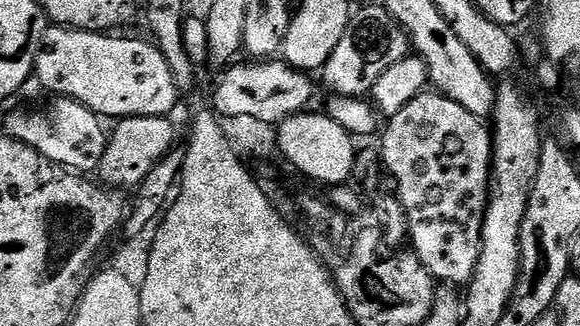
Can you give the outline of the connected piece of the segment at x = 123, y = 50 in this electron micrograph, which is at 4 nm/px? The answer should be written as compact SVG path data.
M50 25L39 48L36 81L41 81L42 88L50 90L50 95L74 98L105 120L172 115L179 91L163 52L152 41L117 37L121 36Z

